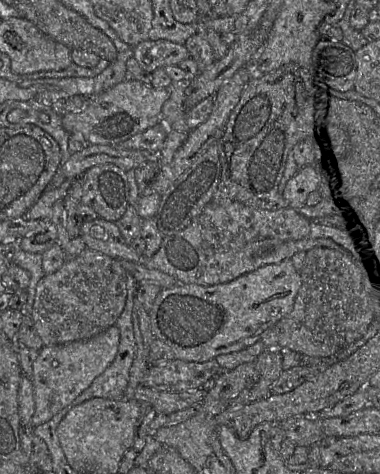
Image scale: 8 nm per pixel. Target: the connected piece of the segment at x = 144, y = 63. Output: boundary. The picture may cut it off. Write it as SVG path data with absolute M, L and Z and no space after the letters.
M146 40L133 47L133 56L140 67L151 74L157 68L178 65L190 54L185 45L167 40Z

